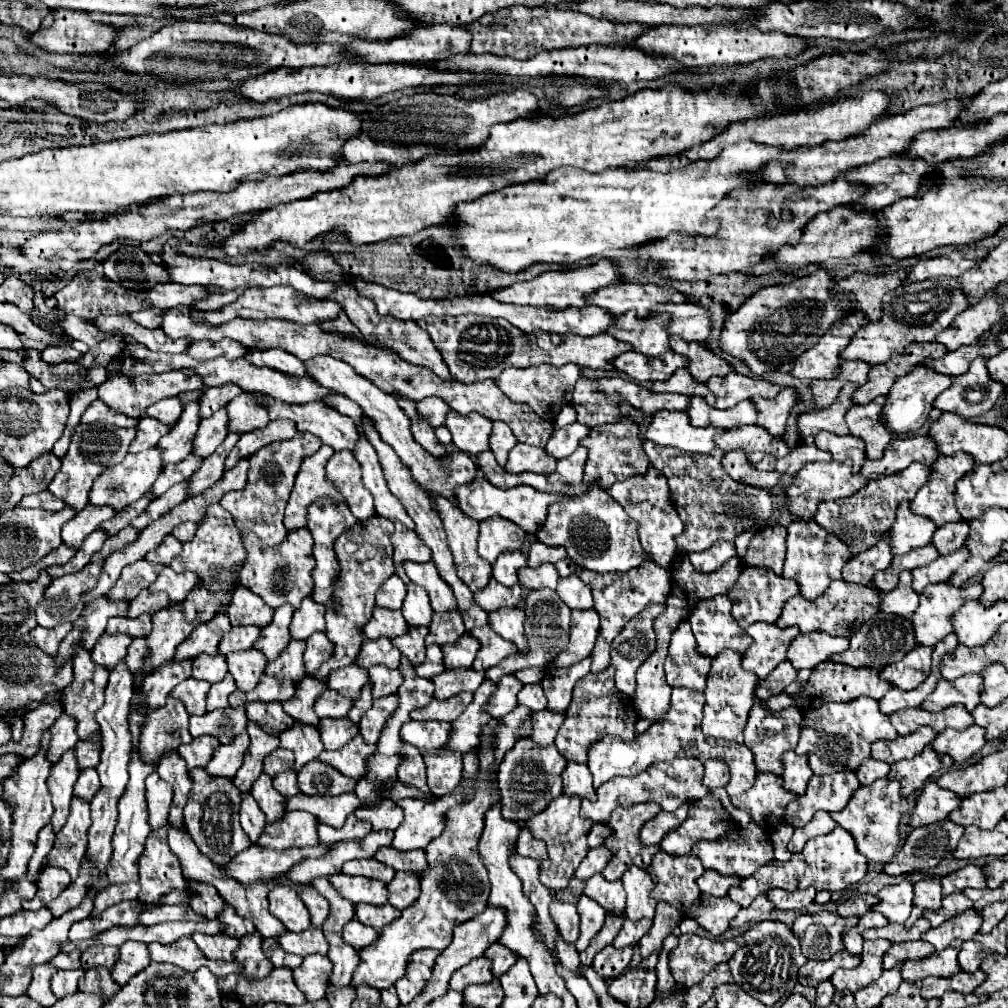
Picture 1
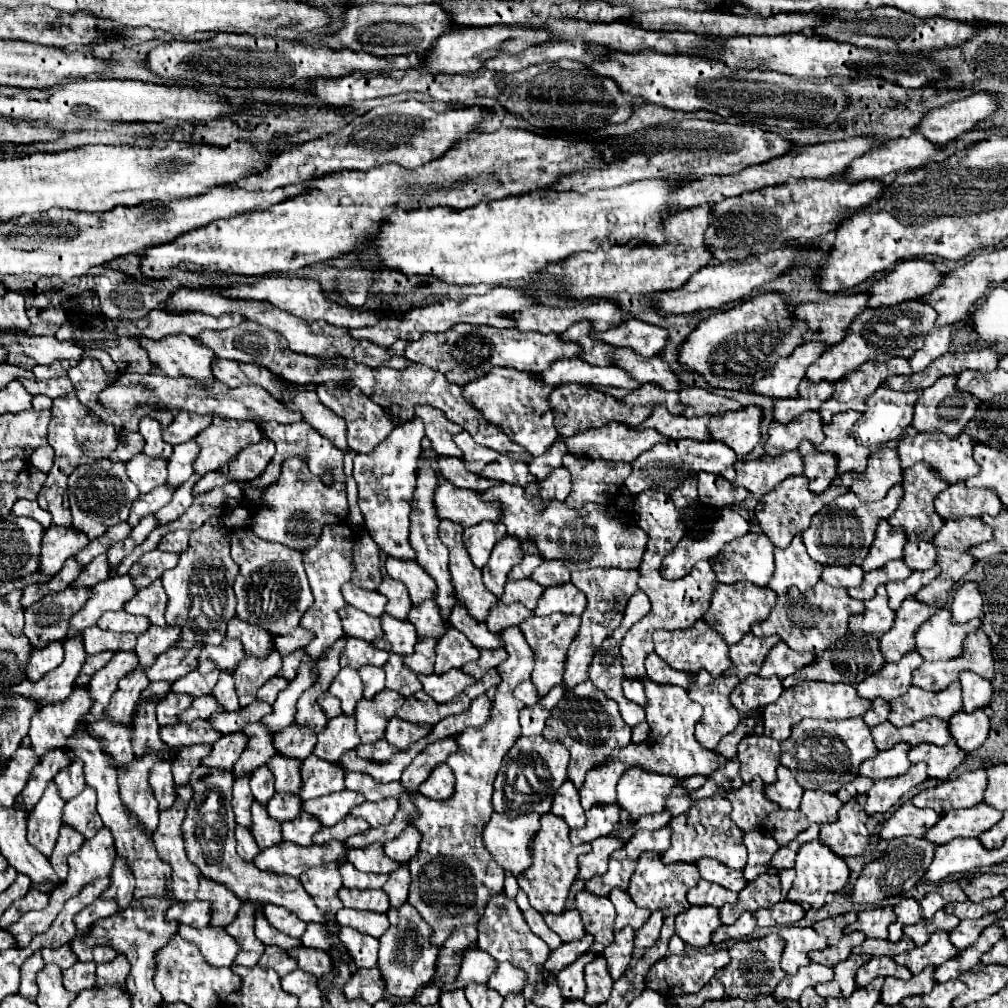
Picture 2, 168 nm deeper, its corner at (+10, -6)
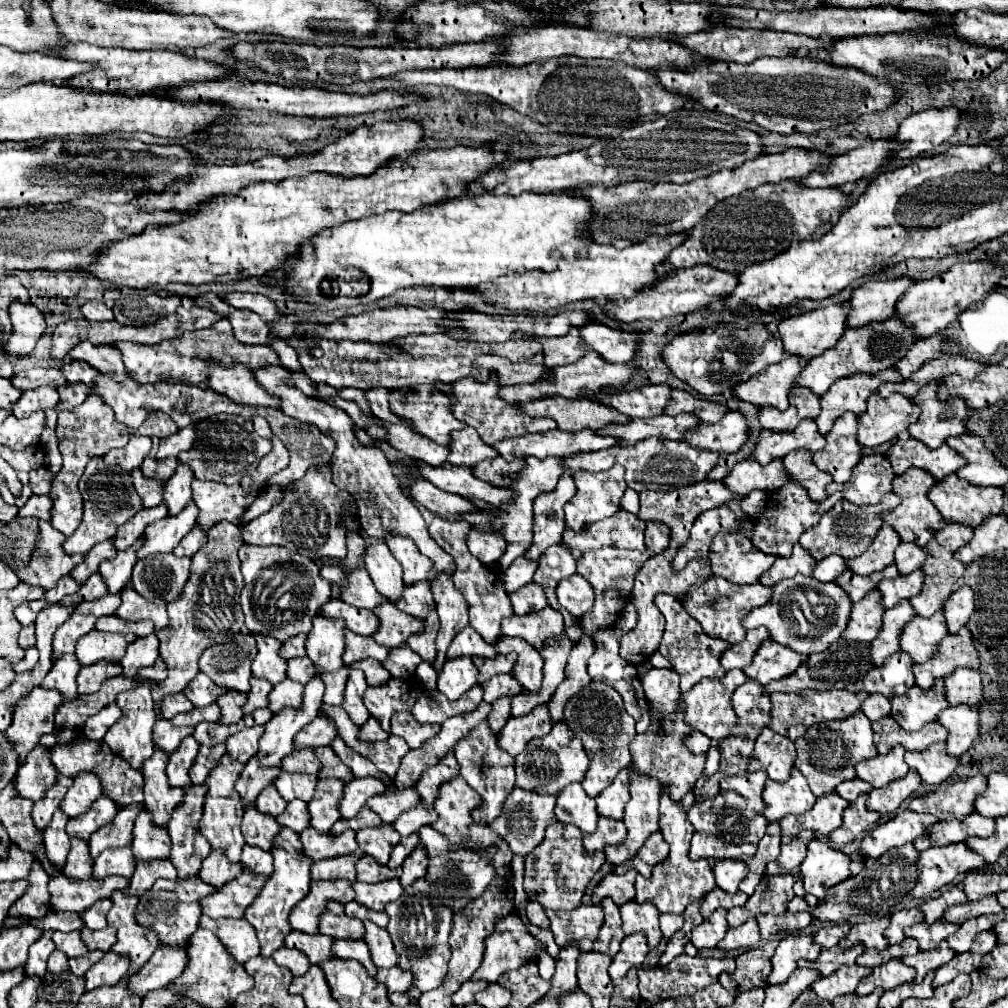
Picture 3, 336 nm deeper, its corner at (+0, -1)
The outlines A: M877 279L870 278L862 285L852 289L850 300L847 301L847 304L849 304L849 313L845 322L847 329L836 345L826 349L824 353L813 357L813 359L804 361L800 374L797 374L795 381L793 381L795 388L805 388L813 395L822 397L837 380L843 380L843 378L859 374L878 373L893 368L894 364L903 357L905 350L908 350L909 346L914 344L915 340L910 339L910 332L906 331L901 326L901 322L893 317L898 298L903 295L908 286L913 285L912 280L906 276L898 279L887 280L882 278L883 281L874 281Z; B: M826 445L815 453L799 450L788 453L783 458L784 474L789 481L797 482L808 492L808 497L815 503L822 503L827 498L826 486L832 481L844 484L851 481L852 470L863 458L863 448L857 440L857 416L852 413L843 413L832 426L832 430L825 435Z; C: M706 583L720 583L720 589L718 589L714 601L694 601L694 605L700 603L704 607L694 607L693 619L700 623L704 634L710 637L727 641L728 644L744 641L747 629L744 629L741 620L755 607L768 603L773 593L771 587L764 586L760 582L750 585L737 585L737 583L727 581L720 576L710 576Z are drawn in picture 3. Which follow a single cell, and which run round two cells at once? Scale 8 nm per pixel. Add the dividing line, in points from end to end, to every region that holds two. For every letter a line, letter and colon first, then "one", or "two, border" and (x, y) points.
A: two, border (892, 317), (855, 328), (847, 328)
B: two, border (813, 453), (811, 455), (811, 462), (821, 471), (826, 472), (833, 480)
C: one

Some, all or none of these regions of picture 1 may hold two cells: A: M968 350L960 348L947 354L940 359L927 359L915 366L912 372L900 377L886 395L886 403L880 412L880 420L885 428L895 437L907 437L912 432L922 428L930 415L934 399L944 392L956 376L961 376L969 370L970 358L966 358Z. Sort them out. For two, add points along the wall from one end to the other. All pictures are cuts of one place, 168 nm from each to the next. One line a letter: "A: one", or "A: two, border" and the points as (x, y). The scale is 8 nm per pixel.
A: two, border (921, 364), (926, 364), (932, 369), (950, 375), (953, 378)

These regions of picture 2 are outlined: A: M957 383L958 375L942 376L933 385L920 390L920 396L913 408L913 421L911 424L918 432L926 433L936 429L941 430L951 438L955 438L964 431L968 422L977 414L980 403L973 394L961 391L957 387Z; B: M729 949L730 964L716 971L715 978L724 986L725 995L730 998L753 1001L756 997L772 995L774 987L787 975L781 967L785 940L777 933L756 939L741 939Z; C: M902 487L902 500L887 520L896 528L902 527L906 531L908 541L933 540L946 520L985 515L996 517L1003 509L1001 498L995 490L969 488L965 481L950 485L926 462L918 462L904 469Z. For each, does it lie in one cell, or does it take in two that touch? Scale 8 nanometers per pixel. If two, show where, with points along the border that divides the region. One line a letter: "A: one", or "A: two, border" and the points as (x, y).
A: one
B: one
C: two, border (950, 485), (947, 485), (933, 499), (935, 510), (945, 520)

